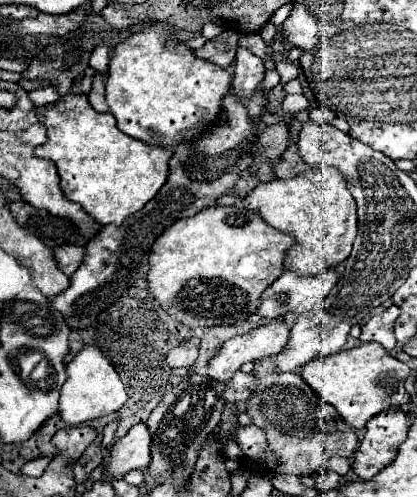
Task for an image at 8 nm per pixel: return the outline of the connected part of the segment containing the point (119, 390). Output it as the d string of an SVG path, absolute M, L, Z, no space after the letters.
M85 345L77 357L67 365L67 381L61 387L59 397L59 415L67 425L81 425L85 421L93 421L97 417L119 411L127 401L127 391L117 371L109 363L109 359L91 345Z

